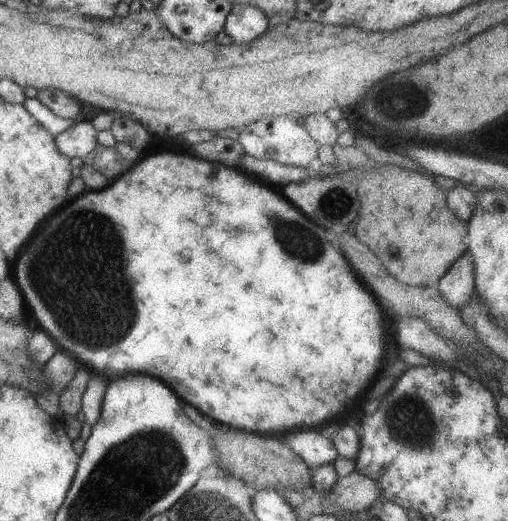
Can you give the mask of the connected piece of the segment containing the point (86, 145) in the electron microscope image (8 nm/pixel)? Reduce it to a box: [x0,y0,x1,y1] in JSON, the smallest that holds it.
[54,121,97,159]

